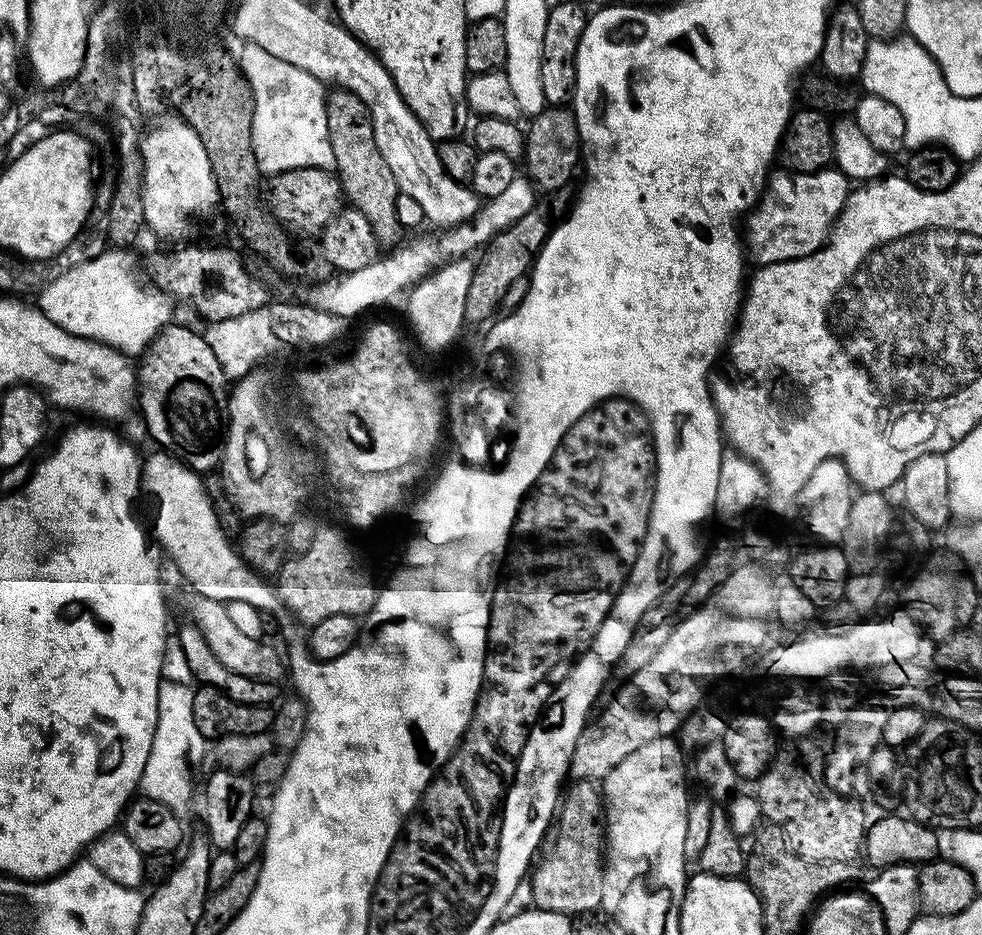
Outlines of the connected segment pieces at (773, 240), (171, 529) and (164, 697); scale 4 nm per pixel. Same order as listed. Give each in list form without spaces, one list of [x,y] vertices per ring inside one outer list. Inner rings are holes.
[[[829,166],[819,172],[779,171],[769,175],[756,207],[747,217],[746,252],[760,266],[797,260],[819,252],[848,201],[850,185],[839,167]]]
[[[167,454],[158,466],[141,467],[141,491],[152,508],[154,534],[181,574],[194,584],[214,584],[218,576],[234,572],[236,552],[230,548],[220,522],[206,496],[203,477]]]
[[[179,678],[161,687],[154,750],[144,778],[143,803],[148,806],[180,806],[186,800],[186,753],[189,751],[188,735],[197,731],[196,697],[198,684],[192,678]]]

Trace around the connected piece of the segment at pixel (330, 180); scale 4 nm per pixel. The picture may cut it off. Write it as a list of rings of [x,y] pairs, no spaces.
[[[301,168],[285,172],[277,171],[266,184],[266,203],[275,219],[289,233],[300,236],[316,236],[332,219],[339,217],[346,197],[335,171],[326,168]]]

